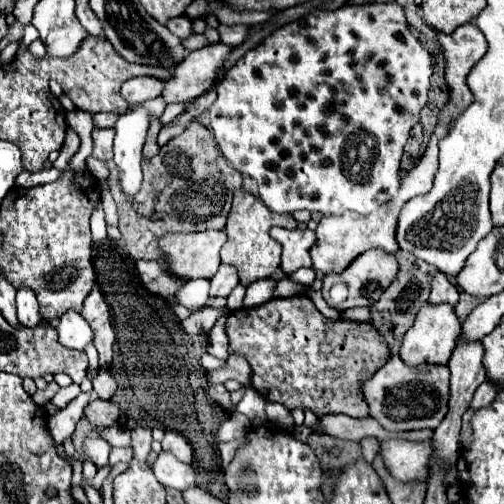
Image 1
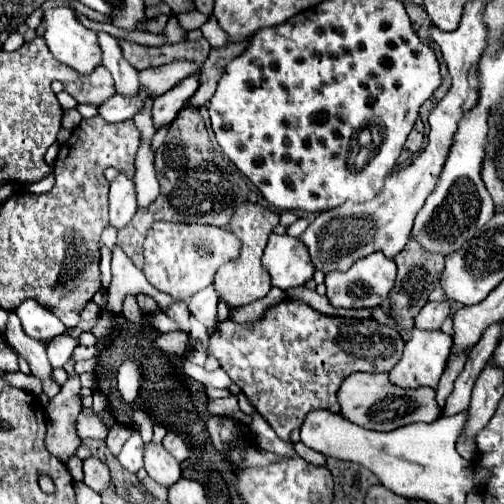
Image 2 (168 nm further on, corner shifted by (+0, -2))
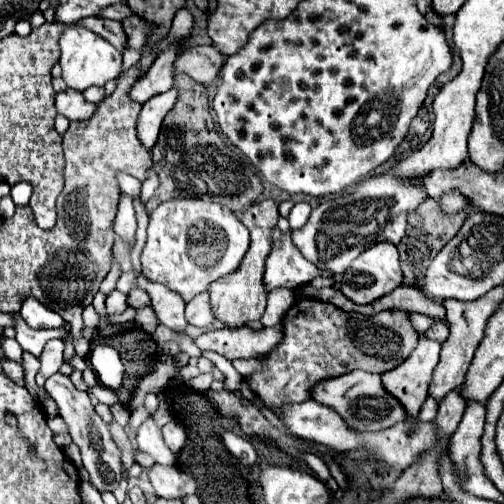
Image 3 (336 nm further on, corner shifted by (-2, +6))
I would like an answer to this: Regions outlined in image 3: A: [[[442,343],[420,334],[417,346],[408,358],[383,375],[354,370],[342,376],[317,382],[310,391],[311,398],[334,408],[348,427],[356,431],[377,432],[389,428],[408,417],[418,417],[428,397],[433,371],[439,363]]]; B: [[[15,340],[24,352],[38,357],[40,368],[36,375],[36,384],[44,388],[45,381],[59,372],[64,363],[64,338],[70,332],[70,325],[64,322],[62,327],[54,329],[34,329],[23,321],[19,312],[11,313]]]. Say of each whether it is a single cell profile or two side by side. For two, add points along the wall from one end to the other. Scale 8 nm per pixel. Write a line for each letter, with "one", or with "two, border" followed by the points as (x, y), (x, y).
A: two, border (382, 375), (382, 385), (398, 400), (408, 416)
B: two, border (63, 339), (50, 339), (44, 345), (39, 357)

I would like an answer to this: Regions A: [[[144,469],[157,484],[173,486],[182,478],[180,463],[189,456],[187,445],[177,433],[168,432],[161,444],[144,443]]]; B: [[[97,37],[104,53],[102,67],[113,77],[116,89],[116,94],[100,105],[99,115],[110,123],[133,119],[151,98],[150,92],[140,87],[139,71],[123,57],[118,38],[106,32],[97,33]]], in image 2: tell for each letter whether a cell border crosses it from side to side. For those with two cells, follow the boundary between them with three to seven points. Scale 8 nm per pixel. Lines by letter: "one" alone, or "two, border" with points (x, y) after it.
A: two, border (162, 443), (171, 454), (179, 463)
B: two, border (140, 87), (133, 95), (116, 93)

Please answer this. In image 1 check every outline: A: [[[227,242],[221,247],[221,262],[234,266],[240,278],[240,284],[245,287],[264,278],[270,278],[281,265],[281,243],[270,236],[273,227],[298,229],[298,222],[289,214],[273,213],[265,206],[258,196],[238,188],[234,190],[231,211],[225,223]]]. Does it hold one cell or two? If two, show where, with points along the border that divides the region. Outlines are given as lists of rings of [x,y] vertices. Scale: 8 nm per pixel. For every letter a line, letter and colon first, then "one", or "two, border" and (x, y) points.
A: one

